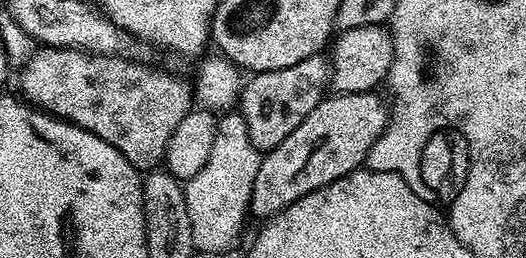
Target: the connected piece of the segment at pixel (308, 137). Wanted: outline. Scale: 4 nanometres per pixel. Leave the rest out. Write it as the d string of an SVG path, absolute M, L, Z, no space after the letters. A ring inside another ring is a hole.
M380 92L371 93L338 93L326 95L321 102L279 143L279 147L268 150L262 156L259 163L259 171L255 175L255 187L251 187L251 199L249 200L249 213L252 216L268 219L279 211L283 211L291 203L303 199L311 191L319 191L319 187L327 187L327 183L335 183L335 179L343 179L347 174L354 173L365 165L367 155L379 139L379 135L385 130L385 124L389 121L389 105L386 98L380 97Z

